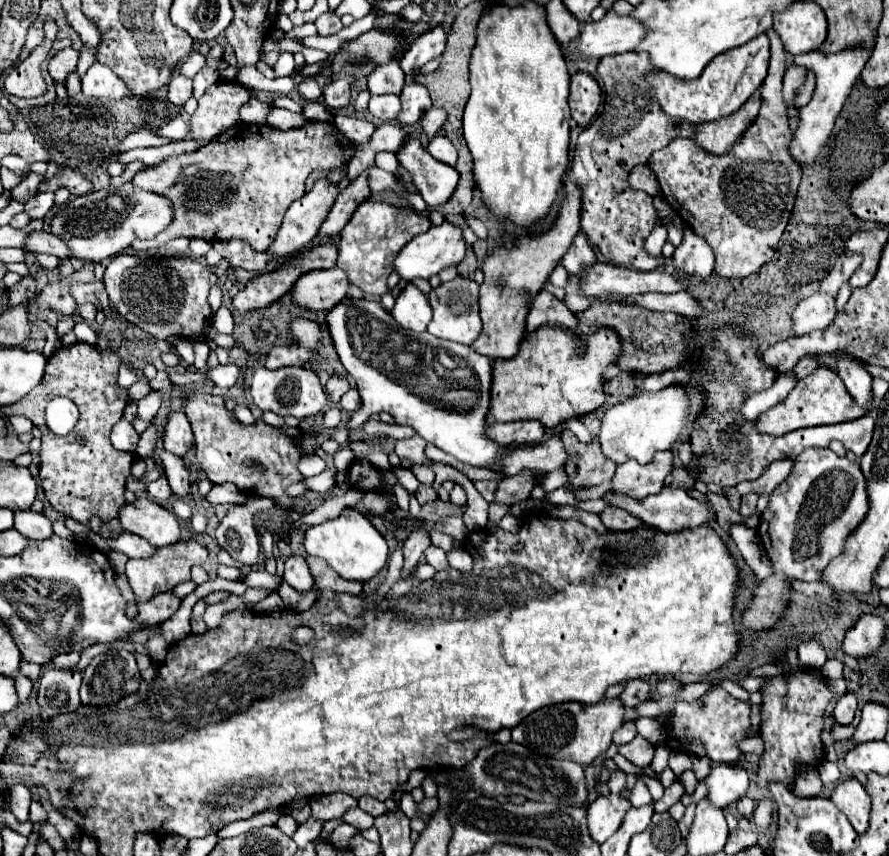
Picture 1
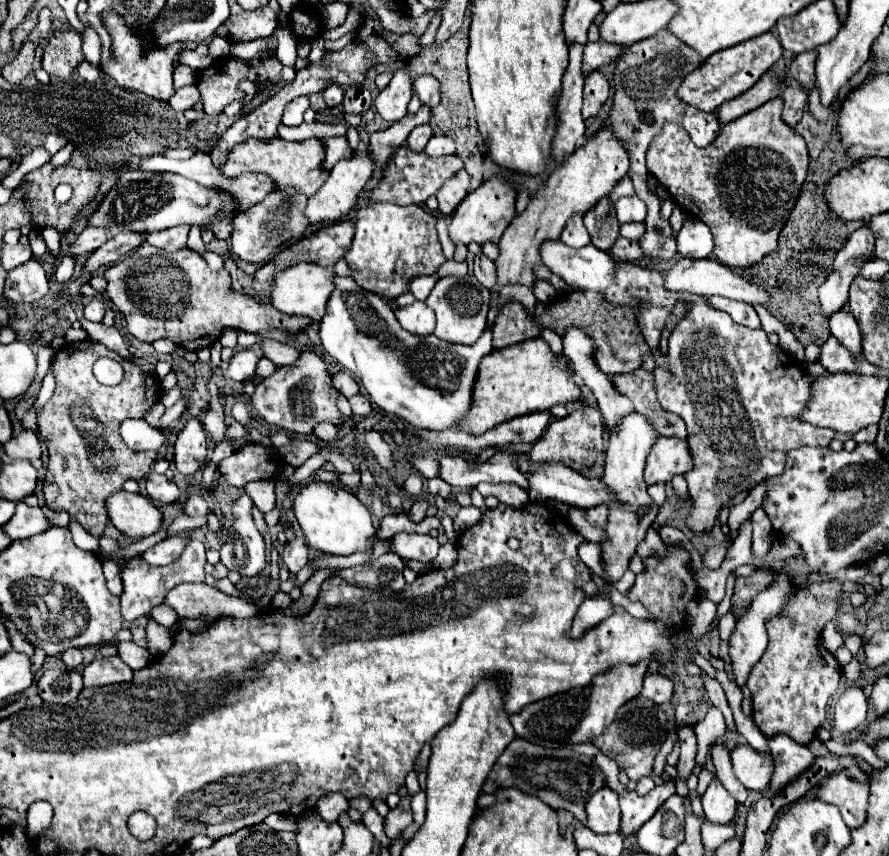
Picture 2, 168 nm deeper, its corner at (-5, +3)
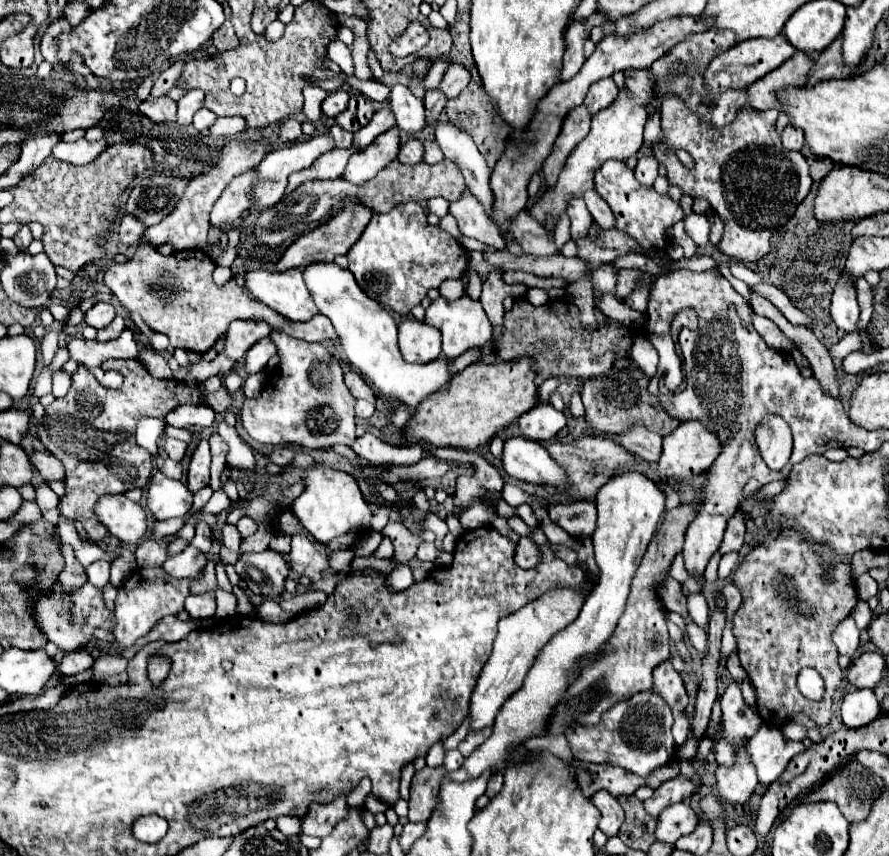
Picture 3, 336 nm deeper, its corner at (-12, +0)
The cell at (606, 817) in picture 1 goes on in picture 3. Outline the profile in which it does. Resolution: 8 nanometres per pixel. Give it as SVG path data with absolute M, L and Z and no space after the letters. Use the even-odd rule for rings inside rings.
M597 791L597 795L593 795L593 805L601 811L601 821L599 821L599 829L607 835L607 837L613 837L617 835L625 815L623 815L623 809L617 801L617 797L613 797L611 793L607 791Z

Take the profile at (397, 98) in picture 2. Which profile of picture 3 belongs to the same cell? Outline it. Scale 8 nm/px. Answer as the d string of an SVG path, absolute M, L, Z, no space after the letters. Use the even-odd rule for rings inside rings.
M393 85L389 97L391 109L397 119L397 127L407 133L419 133L427 127L423 101L413 97L405 85Z

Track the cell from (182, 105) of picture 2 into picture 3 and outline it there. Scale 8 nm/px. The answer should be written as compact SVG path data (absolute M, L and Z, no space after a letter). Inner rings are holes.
M187 91L177 101L177 123L179 125L191 125L193 115L203 107L203 91Z

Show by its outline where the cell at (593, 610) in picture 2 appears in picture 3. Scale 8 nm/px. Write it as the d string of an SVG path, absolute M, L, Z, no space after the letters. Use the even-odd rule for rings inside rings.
M625 471L599 489L595 503L597 503L597 527L591 539L595 547L595 561L601 569L599 583L587 595L579 617L573 623L569 623L563 631L559 631L543 647L535 665L527 673L523 687L517 693L513 693L499 711L491 737L485 743L481 743L465 759L463 767L453 771L453 775L449 775L449 779L463 783L469 779L477 779L485 771L495 775L505 769L505 755L509 755L509 747L521 747L525 739L545 735L545 719L549 719L553 703L561 699L561 691L565 691L565 687L569 687L571 679L575 677L569 675L569 671L573 671L573 663L577 663L577 659L583 659L585 655L593 655L593 651L597 651L613 635L613 627L617 625L619 617L625 611L631 579L661 519L665 507L665 495L657 489L655 481L647 479L643 473Z

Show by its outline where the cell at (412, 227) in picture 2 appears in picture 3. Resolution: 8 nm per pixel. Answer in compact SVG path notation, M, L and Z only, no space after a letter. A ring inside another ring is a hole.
M407 203L397 205L389 213L375 213L369 225L365 227L363 235L359 237L359 241L349 249L347 259L349 259L349 271L355 275L359 287L371 299L375 299L377 303L399 315L407 315L415 305L421 303L421 299L427 295L429 289L439 287L445 279L459 279L467 269L469 255L455 237L451 237L439 225L427 223L427 215L421 203Z

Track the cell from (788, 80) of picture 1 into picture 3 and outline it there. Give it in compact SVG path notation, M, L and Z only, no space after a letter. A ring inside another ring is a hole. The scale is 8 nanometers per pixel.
M839 35L825 51L817 55L815 65L809 73L807 87L813 87L815 83L825 81L825 79L845 79L859 71L859 67L845 67L841 63L841 45L843 45L843 37Z

